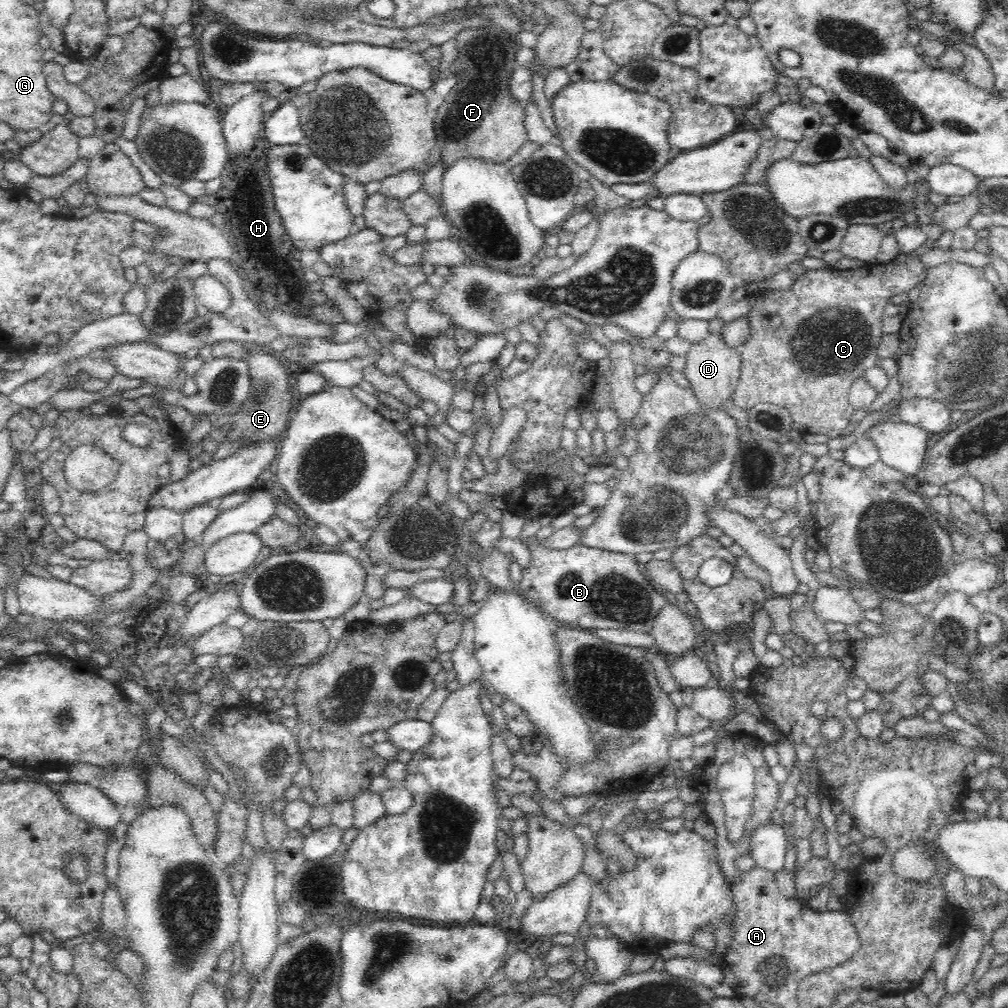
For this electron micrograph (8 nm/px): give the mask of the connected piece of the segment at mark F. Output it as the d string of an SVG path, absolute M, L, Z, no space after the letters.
M496 25L464 28L456 34L457 56L452 62L452 64L456 64L456 70L451 73L456 77L456 84L452 86L446 102L438 109L436 122L433 122L437 143L444 147L441 155L446 164L446 170L461 157L468 155L507 164L508 159L515 155L525 143L529 142L528 131L526 131L526 104L514 99L509 88L514 69L518 66L516 53L519 46L520 42L516 39L516 35L511 36L509 32Z

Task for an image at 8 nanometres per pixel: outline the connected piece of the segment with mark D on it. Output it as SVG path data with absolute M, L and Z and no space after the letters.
M710 333L697 343L691 343L685 355L683 369L691 391L704 406L724 409L724 402L730 402L734 388L738 387L741 372L741 354L738 346L728 346L721 333Z

